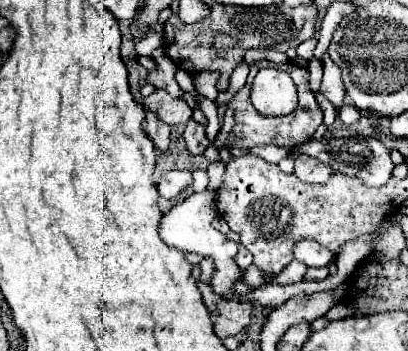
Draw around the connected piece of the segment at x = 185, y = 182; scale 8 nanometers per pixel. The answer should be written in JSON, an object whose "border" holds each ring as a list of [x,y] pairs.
{"border":[[[170,171],[170,173],[160,177],[158,191],[164,199],[176,199],[178,193],[182,193],[190,185],[192,185],[192,173],[190,171]]]}

